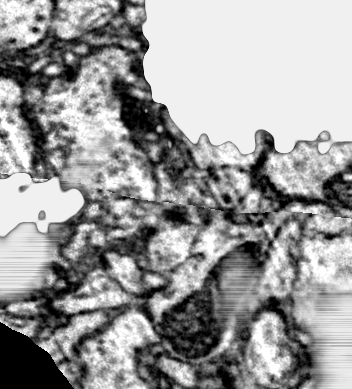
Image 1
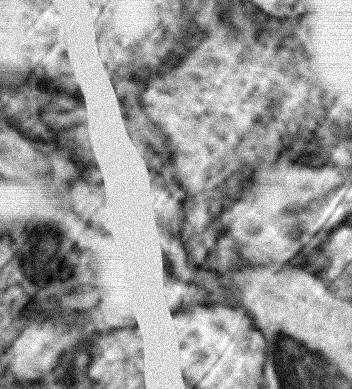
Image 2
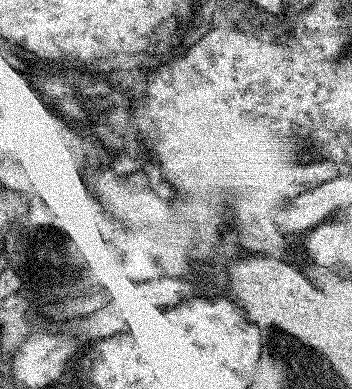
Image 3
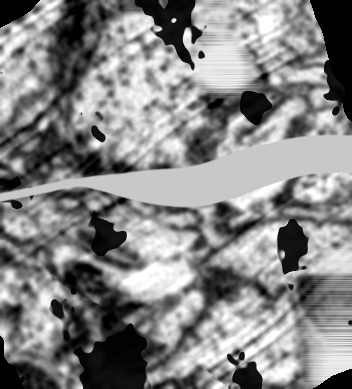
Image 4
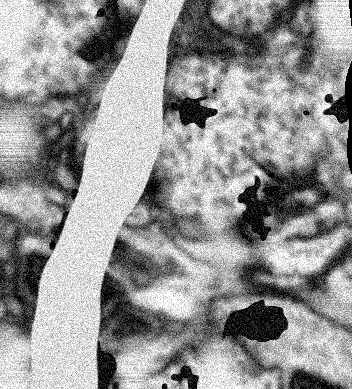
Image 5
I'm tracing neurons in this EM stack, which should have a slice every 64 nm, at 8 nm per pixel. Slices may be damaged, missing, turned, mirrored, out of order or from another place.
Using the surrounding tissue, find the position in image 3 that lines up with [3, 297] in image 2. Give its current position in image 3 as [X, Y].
[4, 304]

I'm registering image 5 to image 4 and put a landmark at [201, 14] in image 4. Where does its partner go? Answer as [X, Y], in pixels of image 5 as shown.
[265, 81]

